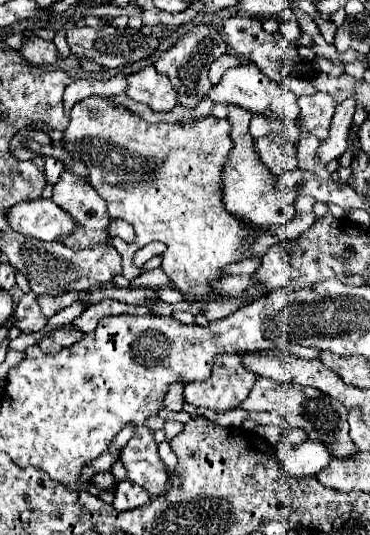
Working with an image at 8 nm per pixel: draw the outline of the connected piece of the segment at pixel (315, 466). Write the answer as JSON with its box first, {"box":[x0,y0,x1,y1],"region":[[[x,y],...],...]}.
{"box":[276,439,332,477],"region":[[[310,439],[294,447],[290,443],[278,443],[276,453],[284,475],[290,477],[314,477],[332,459],[328,459],[328,449],[322,443],[312,443]]]}

